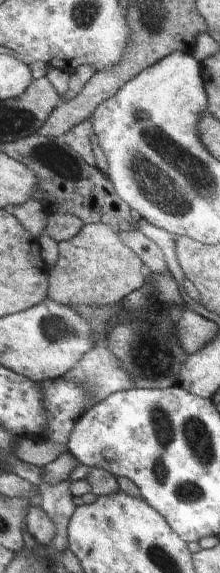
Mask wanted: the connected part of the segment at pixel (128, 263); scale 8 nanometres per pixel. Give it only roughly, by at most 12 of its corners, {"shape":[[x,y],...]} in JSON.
{"shape":[[109,224],[58,243],[48,298],[119,304],[149,278]]}

